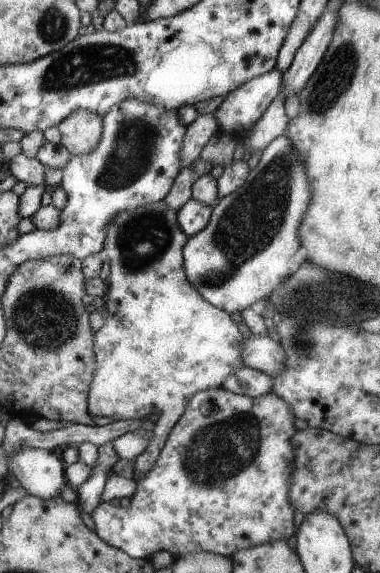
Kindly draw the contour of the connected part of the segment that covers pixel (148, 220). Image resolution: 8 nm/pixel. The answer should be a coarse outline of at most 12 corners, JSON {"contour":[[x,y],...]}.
{"contour":[[157,201],[118,212],[88,415],[157,416],[243,366],[229,313],[183,270]]}

